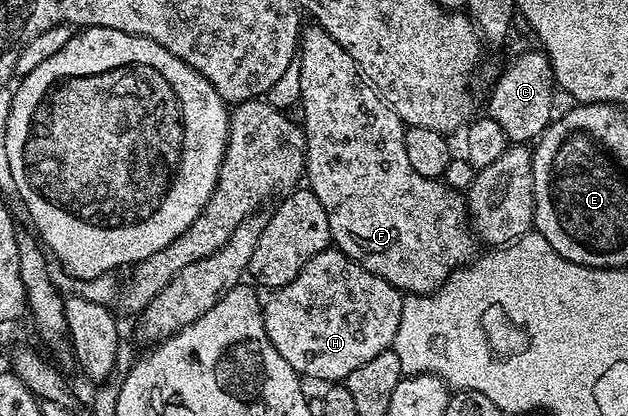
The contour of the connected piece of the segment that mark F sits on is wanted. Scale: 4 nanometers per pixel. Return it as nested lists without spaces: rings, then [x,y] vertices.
[[[309,24],[301,31],[299,39],[299,57],[295,62],[295,74],[297,70],[297,90],[301,93],[301,118],[300,125],[305,132],[305,172],[308,189],[319,196],[319,204],[323,204],[323,212],[327,212],[327,224],[329,225],[329,236],[332,245],[336,249],[342,250],[347,257],[355,260],[367,272],[387,280],[395,289],[411,294],[433,294],[438,290],[447,279],[449,279],[458,266],[466,265],[473,261],[475,251],[473,249],[479,246],[478,239],[471,229],[471,219],[467,213],[467,198],[460,190],[453,190],[446,186],[444,181],[427,176],[419,176],[415,168],[411,168],[407,157],[407,144],[405,143],[406,125],[401,121],[401,117],[383,101],[381,95],[369,85],[361,76],[355,60],[351,60],[348,52],[341,47],[322,26]]]

